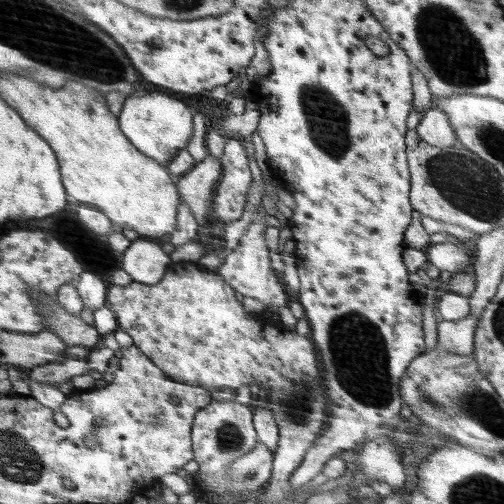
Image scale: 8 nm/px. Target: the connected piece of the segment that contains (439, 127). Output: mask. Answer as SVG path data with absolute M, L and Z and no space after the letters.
M438 107L426 111L414 129L419 139L432 146L446 148L457 143L448 115Z

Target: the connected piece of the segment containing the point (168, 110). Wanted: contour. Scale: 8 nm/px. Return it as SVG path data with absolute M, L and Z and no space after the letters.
M152 92L152 94L134 94L123 104L119 118L119 126L135 147L150 158L158 161L162 166L168 163L187 147L192 138L194 110L186 100L174 100L166 94Z

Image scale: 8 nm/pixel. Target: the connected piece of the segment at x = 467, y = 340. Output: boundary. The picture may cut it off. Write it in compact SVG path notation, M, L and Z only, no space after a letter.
M469 313L466 318L455 321L440 321L436 347L448 353L470 355L473 353L477 318Z

